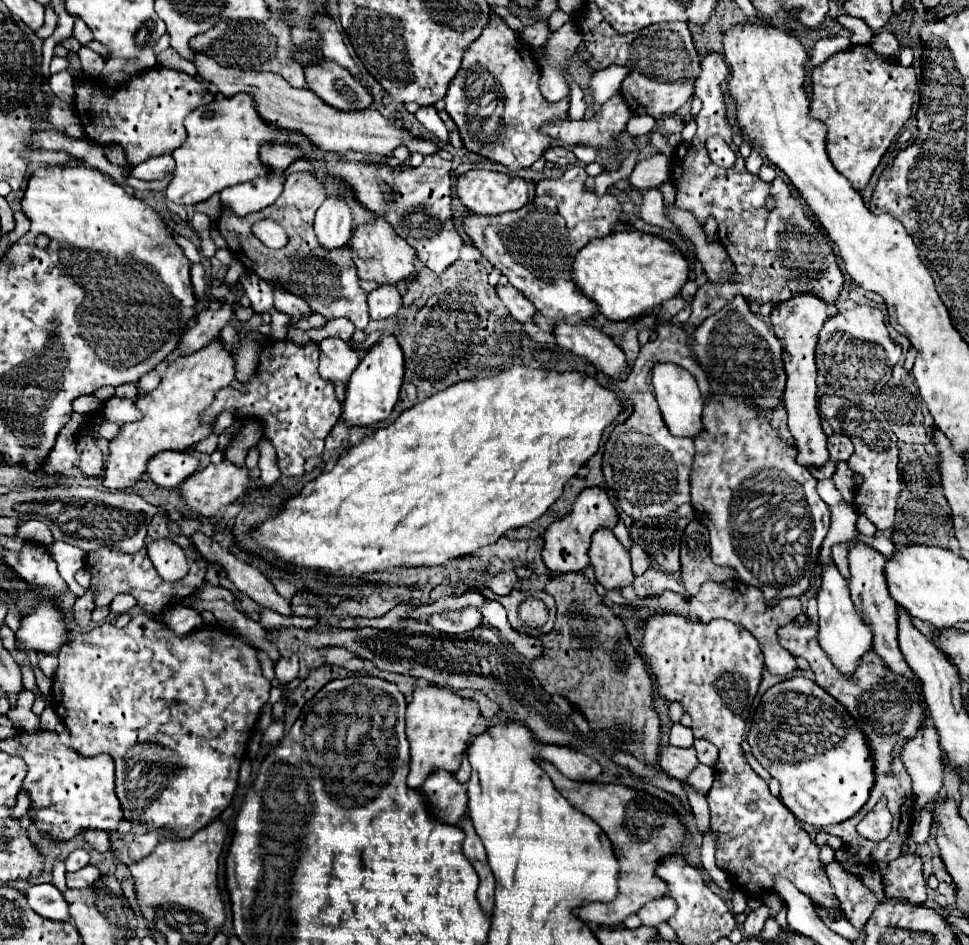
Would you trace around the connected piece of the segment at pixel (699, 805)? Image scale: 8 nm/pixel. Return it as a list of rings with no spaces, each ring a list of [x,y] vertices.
[[[683,783],[683,787],[685,787],[685,793],[687,793],[687,797],[689,797],[691,809],[693,809],[695,817],[697,817],[699,831],[705,833],[705,831],[707,831],[707,803],[705,803],[705,795],[695,793],[695,791],[693,791],[689,785],[685,785],[685,783]]]

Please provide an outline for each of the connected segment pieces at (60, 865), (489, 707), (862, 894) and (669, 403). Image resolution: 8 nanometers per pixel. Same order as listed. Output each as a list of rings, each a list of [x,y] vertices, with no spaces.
[[[57,857],[57,861],[55,861],[55,867],[53,867],[53,885],[55,887],[59,887],[59,891],[65,891],[65,859],[61,859],[61,857]]]
[[[475,695],[475,699],[479,701],[479,705],[481,705],[481,713],[483,715],[487,715],[487,717],[493,717],[493,713],[497,713],[499,711],[499,705],[497,703],[493,703],[493,701],[489,701],[485,695]]]
[[[835,859],[827,865],[829,881],[835,889],[835,897],[841,903],[845,919],[849,919],[857,929],[863,929],[869,921],[871,911],[881,903],[905,903],[905,899],[885,899],[877,901],[873,891],[855,875],[845,871]]]
[[[659,363],[653,367],[653,391],[655,399],[659,403],[659,409],[663,413],[663,421],[671,435],[675,437],[697,437],[703,427],[701,427],[701,413],[703,413],[703,397],[699,393],[695,377],[685,371],[679,365],[671,363]]]

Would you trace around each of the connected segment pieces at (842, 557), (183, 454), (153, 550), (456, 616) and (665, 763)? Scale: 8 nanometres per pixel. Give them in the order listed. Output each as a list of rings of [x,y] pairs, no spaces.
[[[833,545],[831,547],[831,551],[833,551],[833,561],[835,561],[835,565],[839,567],[839,573],[849,581],[849,567],[847,567],[847,547],[845,545]]]
[[[161,451],[147,463],[147,475],[159,487],[177,487],[199,469],[199,461],[189,451]]]
[[[155,541],[147,545],[149,559],[153,561],[157,573],[165,581],[179,581],[187,575],[189,565],[185,553],[169,553],[169,543],[167,541]]]
[[[475,607],[461,611],[443,611],[429,617],[429,625],[443,633],[465,633],[481,625],[481,613]]]
[[[665,747],[659,755],[659,765],[675,779],[679,781],[685,781],[689,777],[689,773],[693,771],[693,767],[699,765],[699,759],[697,759],[697,751],[695,747],[689,747],[689,749],[681,749],[681,747]]]

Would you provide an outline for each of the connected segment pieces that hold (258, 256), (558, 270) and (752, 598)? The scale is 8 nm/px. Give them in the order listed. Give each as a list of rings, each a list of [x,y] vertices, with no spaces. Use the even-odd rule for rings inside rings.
[[[291,173],[285,181],[285,189],[279,195],[273,207],[265,207],[265,211],[257,211],[257,215],[245,215],[245,219],[233,219],[233,215],[221,215],[219,231],[229,243],[235,259],[239,259],[249,271],[257,273],[261,279],[277,283],[285,287],[285,291],[305,299],[315,313],[323,317],[347,317],[357,329],[365,329],[369,323],[369,307],[367,307],[367,291],[361,289],[355,263],[351,259],[349,247],[337,247],[337,251],[325,251],[315,237],[313,219],[317,207],[325,199],[325,183],[311,173]],[[273,219],[277,221],[289,235],[289,241],[281,249],[269,249],[263,245],[251,231],[257,221]]]
[[[573,165],[569,167],[561,177],[551,177],[551,179],[541,179],[537,183],[537,195],[531,203],[517,211],[501,213],[501,215],[483,215],[479,217],[477,213],[467,211],[463,217],[463,233],[467,239],[473,243],[473,247],[479,249],[479,253],[493,265],[497,267],[509,283],[519,289],[527,299],[531,299],[537,307],[537,311],[547,317],[549,321],[563,321],[569,325],[577,323],[591,323],[593,317],[597,315],[597,305],[573,283],[571,279],[571,265],[575,255],[593,239],[593,237],[605,237],[613,233],[613,227],[619,223],[621,217],[621,201],[613,193],[597,195],[593,189],[587,189],[587,173],[583,167]]]
[[[707,581],[701,585],[699,593],[689,599],[689,611],[693,617],[697,617],[703,623],[709,623],[711,619],[723,617],[723,619],[729,619],[729,621],[745,627],[759,641],[761,651],[765,655],[765,667],[773,675],[791,675],[797,669],[793,655],[777,643],[775,633],[781,625],[791,623],[801,613],[801,601],[799,599],[783,599],[779,605],[767,607],[765,597],[761,595],[761,591],[757,591],[757,587],[747,587],[745,583],[739,583],[737,587],[731,589],[731,587],[727,587],[727,583]]]

